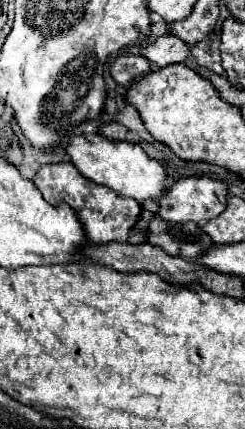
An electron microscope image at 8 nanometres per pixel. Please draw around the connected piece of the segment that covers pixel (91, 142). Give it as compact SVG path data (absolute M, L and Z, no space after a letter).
M77 135L69 141L65 149L73 161L73 165L83 173L83 177L95 181L97 185L107 185L115 189L123 197L131 197L139 203L147 199L159 201L161 195L165 193L163 181L167 179L161 163L155 159L149 159L145 151L137 143L127 143L127 141L115 141L107 139L103 135Z

